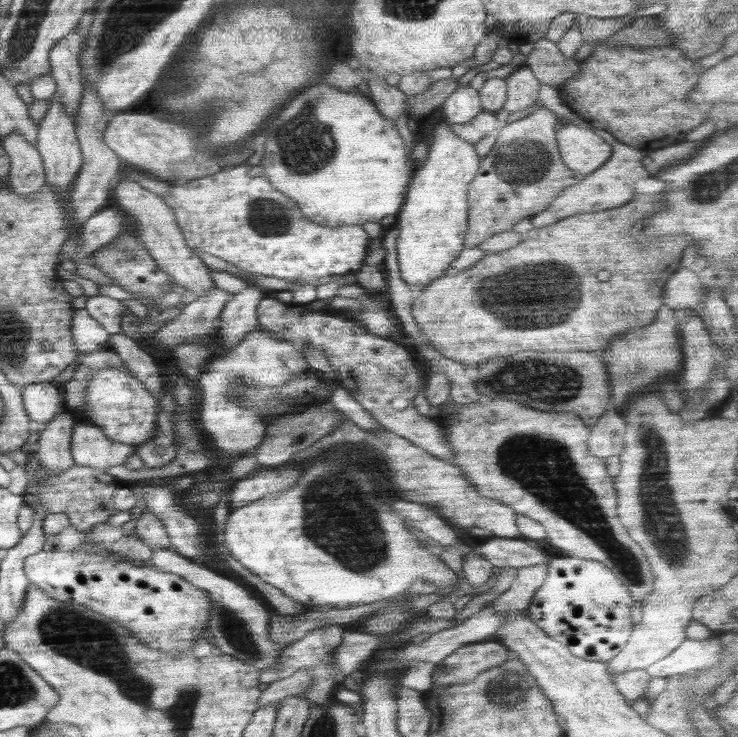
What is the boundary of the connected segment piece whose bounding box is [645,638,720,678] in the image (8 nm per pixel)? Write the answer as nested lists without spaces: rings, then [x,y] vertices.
[[[716,638],[708,640],[686,640],[684,644],[678,646],[674,654],[660,662],[645,668],[650,676],[672,676],[672,674],[684,674],[700,668],[710,668],[718,664],[718,654],[720,654],[720,644]]]

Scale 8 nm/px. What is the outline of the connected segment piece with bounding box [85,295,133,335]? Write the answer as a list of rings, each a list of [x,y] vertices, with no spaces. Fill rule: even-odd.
[[[87,296],[85,310],[95,318],[111,335],[120,333],[120,322],[124,316],[133,314],[118,299],[108,296]]]

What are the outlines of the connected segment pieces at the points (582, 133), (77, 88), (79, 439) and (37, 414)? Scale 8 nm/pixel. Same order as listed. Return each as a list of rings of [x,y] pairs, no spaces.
[[[573,124],[559,127],[557,144],[561,161],[582,176],[592,175],[612,156],[612,146],[598,134]]]
[[[60,38],[50,54],[51,74],[57,85],[54,96],[64,108],[66,115],[75,121],[82,103],[82,80],[78,54],[73,54],[65,38]]]
[[[79,421],[72,429],[70,448],[76,465],[101,471],[126,464],[127,458],[135,453],[130,444],[114,442],[98,426]]]
[[[51,382],[27,385],[21,396],[28,418],[45,425],[64,408],[64,393]]]

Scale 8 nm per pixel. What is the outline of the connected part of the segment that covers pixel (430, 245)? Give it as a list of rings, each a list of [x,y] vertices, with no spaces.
[[[445,119],[433,122],[432,134],[426,136],[434,141],[423,168],[416,169],[413,180],[406,188],[404,204],[398,212],[397,259],[402,280],[422,291],[430,282],[444,276],[450,264],[465,250],[468,232],[469,185],[482,166],[482,159],[470,145],[451,132],[451,123]]]

